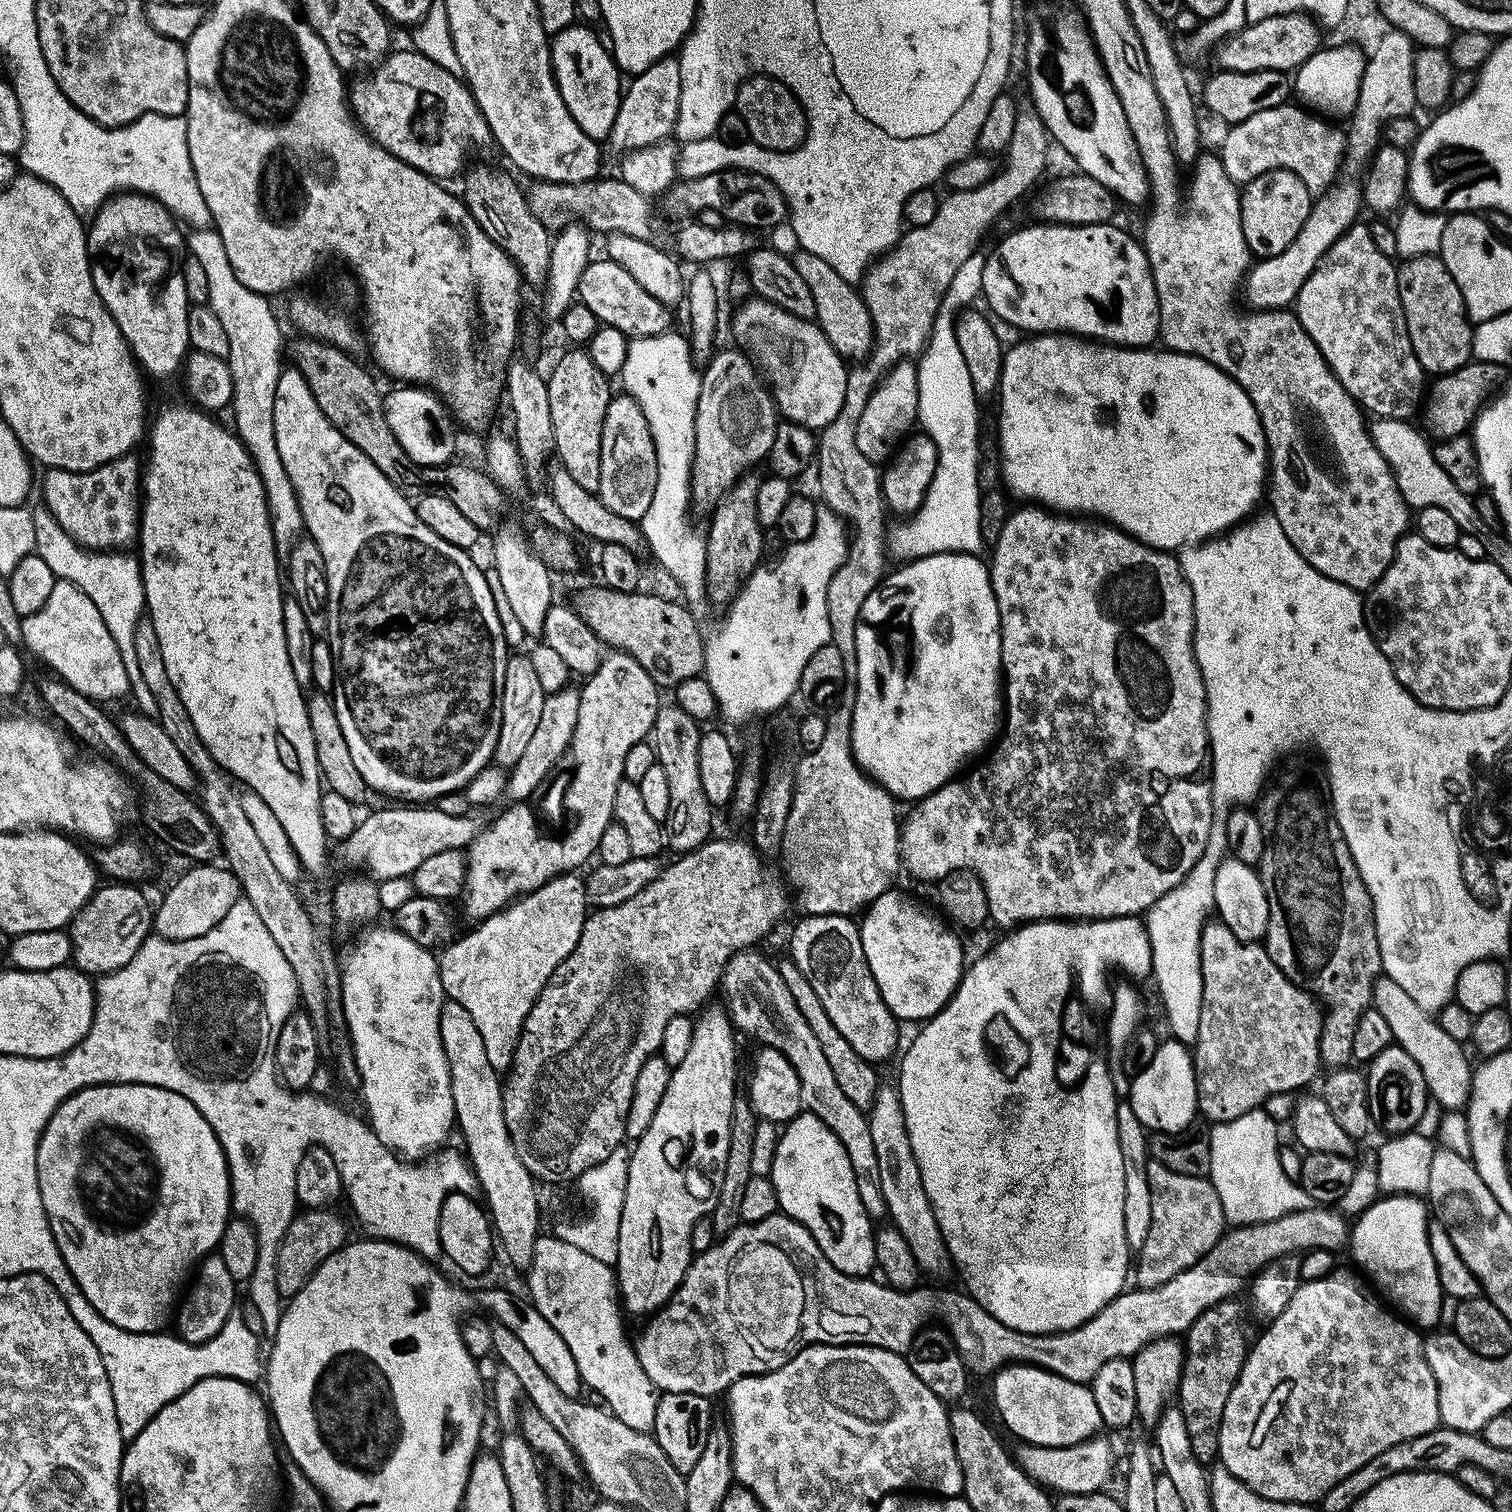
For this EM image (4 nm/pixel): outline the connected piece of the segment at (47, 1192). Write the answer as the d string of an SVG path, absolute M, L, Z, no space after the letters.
M94 1084L62 1101L58 1110L54 1110L46 1122L40 1141L36 1144L36 1174L38 1190L42 1196L41 1206L46 1210L54 1242L92 1310L122 1332L159 1333L163 1329L160 1327L167 1320L169 1323L173 1315L173 1305L185 1287L184 1279L188 1275L191 1277L200 1261L219 1245L230 1219L232 1186L228 1182L228 1163L210 1122L206 1122L206 1118L202 1118L202 1114L198 1114L195 1106L182 1098L182 1094L174 1094L165 1088L149 1084Z

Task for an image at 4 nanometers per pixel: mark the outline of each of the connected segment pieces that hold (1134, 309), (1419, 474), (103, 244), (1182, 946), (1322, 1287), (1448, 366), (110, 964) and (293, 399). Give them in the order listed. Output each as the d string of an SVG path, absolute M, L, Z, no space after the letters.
M1036 222L1033 228L1010 233L993 252L987 253L982 300L992 307L991 315L1021 328L1024 334L1071 334L1126 348L1155 345L1160 335L1160 315L1148 255L1137 237L1135 240L1127 236L1114 225L1112 222L1094 226Z
M1376 418L1371 421L1370 431L1372 441L1386 458L1386 462L1392 468L1394 478L1398 482L1400 493L1404 495L1409 509L1419 510L1426 506L1438 506L1438 510L1446 510L1446 514L1454 514L1454 522L1465 533L1479 533L1482 528L1480 512L1475 509L1473 497L1470 497L1458 490L1454 484L1454 479L1450 478L1446 470L1439 465L1433 452L1433 445L1429 437L1419 428L1415 428L1415 423L1407 420L1385 420Z
M143 194L112 196L95 211L86 228L94 286L118 322L132 357L156 380L177 375L190 351L186 282L178 260L168 253L185 247L186 236L180 230L168 209Z
M1213 827L1206 850L1202 858L1194 866L1194 870L1186 876L1174 890L1162 894L1158 902L1148 909L1146 913L1146 927L1150 938L1150 950L1152 951L1151 975L1156 976L1156 988L1160 991L1160 1000L1164 1003L1164 1012L1168 1015L1168 1028L1173 1037L1180 1043L1189 1046L1195 1045L1198 1038L1198 1018L1202 1014L1202 986L1204 985L1204 975L1200 969L1200 935L1205 924L1209 923L1210 913L1215 909L1216 902L1212 887L1218 866L1225 860L1226 852L1224 848L1229 847L1228 833L1223 827Z
M1333 1270L1327 1276L1300 1283L1294 1298L1290 1298L1286 1310L1282 1310L1282 1314L1278 1314L1278 1318L1265 1327L1268 1329L1261 1334L1260 1341L1257 1344L1255 1341L1251 1345L1236 1385L1230 1390L1230 1398L1226 1398L1226 1406L1220 1419L1219 1463L1226 1470L1230 1470L1234 1478L1238 1478L1250 1490L1254 1490L1267 1500L1281 1500L1287 1504L1315 1505L1315 1500L1316 1503L1323 1501L1324 1496L1332 1487L1350 1474L1357 1472L1362 1466L1366 1466L1366 1462L1378 1458L1394 1446L1404 1444L1407 1440L1413 1440L1422 1434L1430 1434L1435 1428L1441 1427L1440 1388L1436 1384L1436 1376L1430 1370L1430 1362L1424 1353L1425 1337L1395 1311L1387 1312L1380 1305L1381 1297L1379 1295L1376 1297L1355 1276L1357 1273L1352 1272Z
M1439 255L1407 257L1397 267L1396 277L1402 310L1406 314L1406 330L1410 330L1410 346L1414 346L1414 354L1425 373L1437 378L1471 361L1474 325L1466 314L1462 290L1458 290L1458 282L1454 282Z
M108 882L108 885L97 887L96 892L78 910L66 931L72 940L71 963L81 972L87 972L93 978L99 978L105 972L113 972L144 945L154 928L154 904L148 901L132 882Z
M295 366L285 367L281 371L278 378L278 390L274 390L274 438L278 442L278 455L282 458L282 466L286 466L286 474L290 474L290 482L294 482L294 494L298 494L298 506L302 510L307 535L314 542L318 542L318 550L322 550L322 558L326 558L326 578L328 579L328 631L326 639L330 646L330 654L334 658L334 682L332 683L330 697L334 710L338 714L338 726L342 726L342 735L346 737L346 746L350 746L350 758L354 758L354 766L358 766L358 774L362 774L365 785L371 791L373 788L374 791L381 792L384 796L401 796L404 799L401 801L404 802L432 802L444 795L459 793L467 787L480 771L493 763L496 754L496 743L498 742L500 719L502 718L502 706L500 705L502 702L502 682L506 674L506 662L510 655L508 643L505 642L502 634L502 622L498 622L498 610L494 610L494 594L490 594L490 586L484 577L484 568L481 565L476 565L468 557L471 555L465 549L454 546L450 542L446 542L446 538L434 534L434 530L430 530L430 526L426 526L426 522L422 522L422 518L418 518L413 501L405 493L399 492L388 481L386 474L382 474L382 470L378 470L378 466L374 466L374 462L370 462L370 458L366 458L366 454L362 454L362 450L358 450L358 446L354 446L346 438L342 438L342 434L338 434L338 430L334 430L334 426L330 426L326 414L322 414L322 410L318 410L318 402L314 402L314 394L310 394L310 386L306 386L306 378L302 378L302 374Z

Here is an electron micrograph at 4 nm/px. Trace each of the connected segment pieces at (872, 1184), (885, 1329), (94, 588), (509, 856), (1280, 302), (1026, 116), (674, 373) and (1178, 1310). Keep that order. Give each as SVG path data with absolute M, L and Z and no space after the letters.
M758 950L734 952L724 963L718 992L719 995L724 995L722 1004L728 1019L731 1020L733 1029L741 1033L744 1031L746 1035L761 1040L761 1045L778 1050L788 1059L800 1083L801 1105L822 1122L826 1122L834 1138L842 1142L842 1150L846 1150L846 1158L850 1158L850 1170L854 1170L858 1198L862 1198L866 1214L873 1221L883 1221L887 1217L888 1207L878 1186L878 1162L874 1159L874 1142L870 1142L865 1109L854 1106L854 1102L850 1102L850 1098L842 1094L834 1078L834 1070L830 1070L826 1057L822 1054L822 1046L818 1046L818 1038L814 1038L814 1030L806 1026L802 1010L794 1006L790 990L786 990L786 982L782 982L779 967L756 951Z
M775 1214L762 1218L753 1224L740 1223L733 1232L727 1236L719 1237L705 1252L699 1253L689 1264L686 1274L682 1278L679 1289L675 1296L659 1309L651 1317L648 1324L648 1333L641 1338L640 1344L635 1345L636 1357L640 1359L642 1370L650 1378L650 1382L661 1393L685 1392L686 1394L698 1394L705 1398L713 1398L719 1394L727 1393L728 1388L735 1380L743 1376L762 1376L765 1372L772 1372L781 1368L784 1363L795 1356L798 1348L792 1345L800 1336L803 1328L808 1328L808 1344L867 1344L869 1348L885 1348L891 1352L907 1353L911 1349L918 1333L921 1331L923 1322L927 1316L936 1312L936 1296L932 1292L920 1292L921 1290L901 1290L889 1288L883 1282L875 1284L872 1278L848 1276L840 1272L822 1254L822 1250L814 1242L814 1238L806 1231L797 1220L790 1219L783 1214Z
M43 506L33 507L32 517L34 518L34 542L36 543L35 555L40 556L42 562L46 562L46 566L50 566L57 580L65 580L78 586L78 590L82 590L82 594L86 594L86 598L94 602L98 614L102 614L102 622L106 622L106 630L110 630L115 644L118 645L118 654L122 654L126 674L130 674L130 686L132 687L130 696L131 699L136 699L135 707L145 715L155 717L158 705L154 703L154 698L150 695L150 690L142 678L136 655L134 655L134 630L146 610L144 579L140 577L139 559L124 550L94 552L90 548L84 548L78 542L74 542L74 538L70 538L70 534L66 534L62 526L58 526L54 514L50 514L50 510Z
M609 651L604 661L598 666L593 676L583 681L584 688L579 689L580 705L578 706L578 722L574 726L571 745L566 753L566 764L572 767L572 777L564 788L564 797L560 800L560 816L568 825L561 836L543 836L536 825L536 816L524 802L512 802L508 809L493 822L492 825L481 827L479 834L466 849L466 863L468 873L464 876L464 890L458 897L458 903L464 907L466 915L472 922L479 922L493 916L494 913L507 908L513 900L519 900L535 888L540 888L555 876L575 873L588 859L593 859L598 850L598 842L606 826L614 823L614 794L624 779L623 767L626 754L632 746L647 741L656 715L662 703L661 689L634 662L634 658L625 652Z
M1337 179L1327 191L1313 203L1312 212L1306 218L1302 230L1298 230L1298 238L1282 254L1265 256L1251 265L1250 271L1242 285L1242 300L1249 309L1267 312L1273 308L1287 309L1295 305L1296 295L1302 290L1302 282L1310 278L1310 274L1318 266L1318 262L1357 223L1356 216L1362 209L1362 184L1359 179Z
M1020 110L1017 114L1013 140L1009 142L1006 151L1008 165L1005 168L1003 165L995 176L974 190L949 191L948 197L945 195L941 199L938 214L934 214L934 218L928 225L917 228L909 227L896 241L893 248L888 249L883 256L868 265L858 291L863 296L866 309L872 319L875 339L866 359L863 362L853 363L848 368L846 394L842 408L835 415L834 420L818 432L818 451L814 457L814 470L816 468L816 476L820 479L821 497L819 496L819 499L823 507L829 508L835 516L839 516L846 522L850 529L850 539L846 558L838 566L838 570L834 570L834 578L830 578L830 586L826 590L826 618L830 618L830 634L832 635L830 643L838 646L838 650L842 653L842 670L844 671L842 694L836 707L827 713L826 734L823 735L823 741L818 750L814 750L813 753L803 753L796 761L792 801L786 818L784 837L780 843L780 852L782 857L784 856L782 872L794 893L795 907L797 904L804 916L851 917L856 914L852 912L863 913L868 905L873 904L883 892L893 887L892 879L902 872L900 859L902 824L898 816L896 820L897 797L891 796L881 784L876 783L852 756L852 711L856 705L856 675L858 674L856 627L862 610L862 602L870 598L870 594L881 584L881 580L886 575L886 568L884 568L886 505L881 488L882 472L877 465L862 458L862 453L856 445L856 427L862 418L862 410L866 410L866 402L879 384L881 376L893 364L901 363L905 358L919 357L923 352L926 343L931 338L931 330L935 324L939 304L950 282L953 281L958 266L978 251L981 247L980 238L987 232L988 227L1019 196L1030 191L1035 186L1036 179L1043 174L1044 167L1048 164L1050 137L1039 114L1035 110L1027 111Z
M675 330L629 339L626 360L618 374L618 380L624 383L623 391L638 402L646 416L658 460L658 486L654 486L654 498L638 522L640 534L653 558L676 579L677 586L684 591L683 599L692 606L706 596L706 540L692 529L691 522L687 520L688 504L693 503L694 418L700 378L698 365L692 358L689 337L679 336Z
M1315 1206L1312 1209L1304 1209L1301 1212L1292 1212L1280 1217L1277 1220L1262 1221L1258 1224L1247 1224L1244 1227L1233 1227L1225 1231L1220 1241L1212 1247L1205 1256L1194 1266L1174 1274L1166 1282L1162 1282L1156 1288L1140 1288L1131 1292L1125 1290L1115 1296L1102 1311L1094 1314L1085 1324L1079 1324L1069 1332L1058 1332L1046 1336L1035 1336L1018 1330L1010 1330L1010 1326L1002 1326L998 1318L994 1318L984 1309L978 1301L971 1296L960 1292L948 1292L940 1300L940 1312L944 1315L943 1327L946 1329L953 1348L963 1358L965 1365L973 1373L988 1372L995 1373L1004 1367L1005 1364L1032 1364L1035 1368L1045 1368L1048 1372L1058 1374L1075 1384L1091 1385L1098 1370L1111 1359L1120 1357L1132 1358L1136 1353L1141 1352L1147 1344L1159 1338L1174 1338L1179 1334L1187 1333L1201 1313L1215 1304L1221 1304L1223 1300L1235 1297L1240 1283L1247 1281L1249 1277L1265 1268L1272 1260L1279 1256L1291 1256L1293 1254L1304 1254L1311 1249L1337 1250L1349 1243L1350 1224L1340 1212L1328 1206Z

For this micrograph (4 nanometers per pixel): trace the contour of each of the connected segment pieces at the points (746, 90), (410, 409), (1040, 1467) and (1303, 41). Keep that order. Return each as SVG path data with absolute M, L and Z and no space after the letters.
M760 73L748 76L736 88L733 109L746 125L748 140L764 149L783 154L799 147L807 136L804 108L789 88L772 76Z
M396 386L392 393L384 396L384 413L394 438L406 450L416 464L433 468L435 464L447 464L456 452L456 432L453 417L444 406L444 401L435 392L424 386Z
M1097 1434L1082 1444L1065 1448L1047 1448L1026 1443L1021 1443L1019 1447L1014 1453L1014 1460L1021 1471L1035 1480L1037 1485L1056 1494L1090 1494L1101 1491L1112 1472L1112 1444L1104 1434Z
M1287 12L1262 18L1262 22L1247 23L1240 32L1220 41L1215 49L1216 60L1220 63L1217 65L1226 72L1274 70L1292 74L1314 53L1320 51L1322 47L1320 31L1321 25L1311 15L1302 12Z

